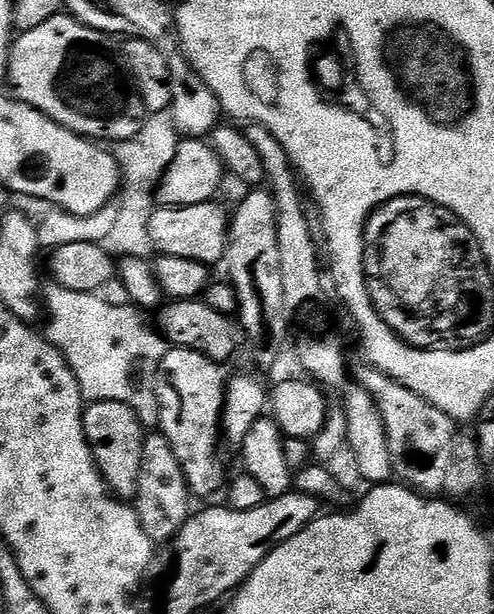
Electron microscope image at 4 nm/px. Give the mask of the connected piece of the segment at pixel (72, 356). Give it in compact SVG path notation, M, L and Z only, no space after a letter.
M49 286L43 292L45 298L45 307L47 309L47 320L49 316L49 332L47 331L47 339L54 348L61 351L65 361L69 363L69 369L75 374L75 378L79 382L79 390L81 391L81 399L85 402L123 402L123 406L131 406L131 410L135 410L135 414L141 419L142 425L146 429L153 430L160 425L159 418L159 402L157 401L157 371L163 362L167 351L167 341L156 327L153 328L145 321L146 313L142 309L134 306L132 303L112 304L109 300L104 300L104 295L94 294L91 292L76 292L75 290L67 290L66 288L58 288Z

